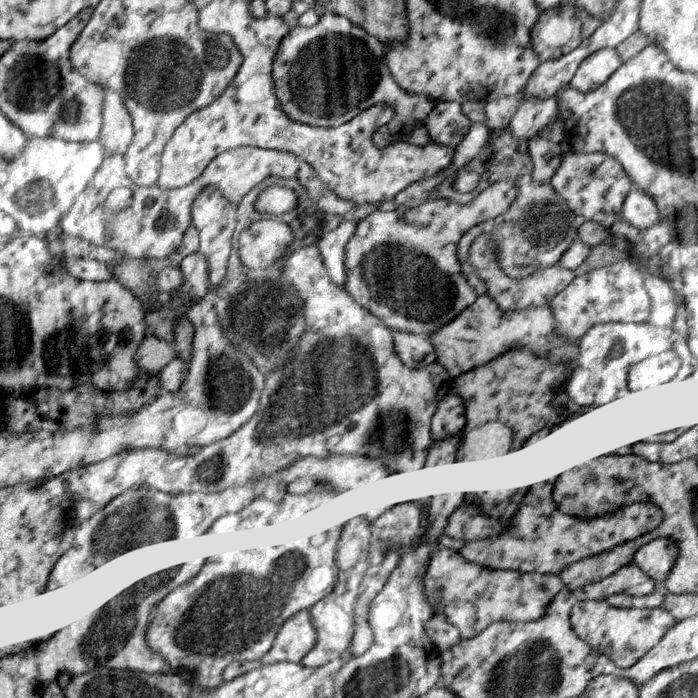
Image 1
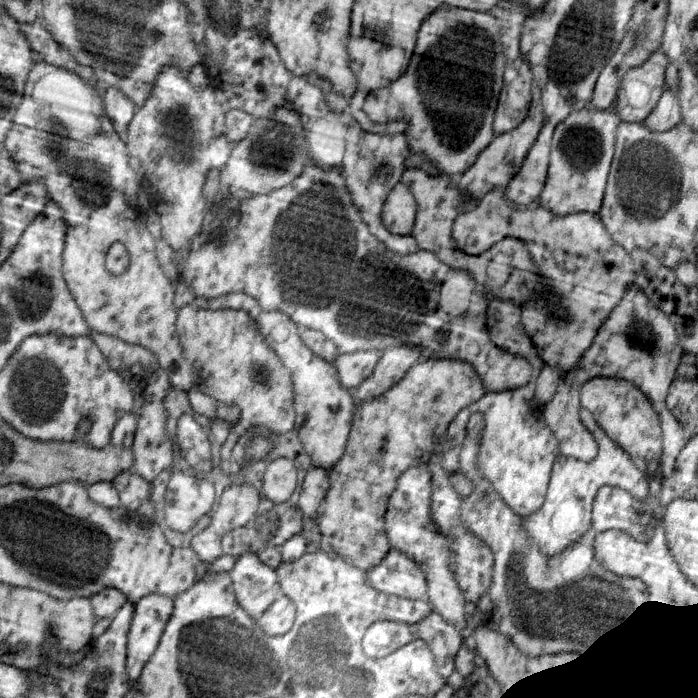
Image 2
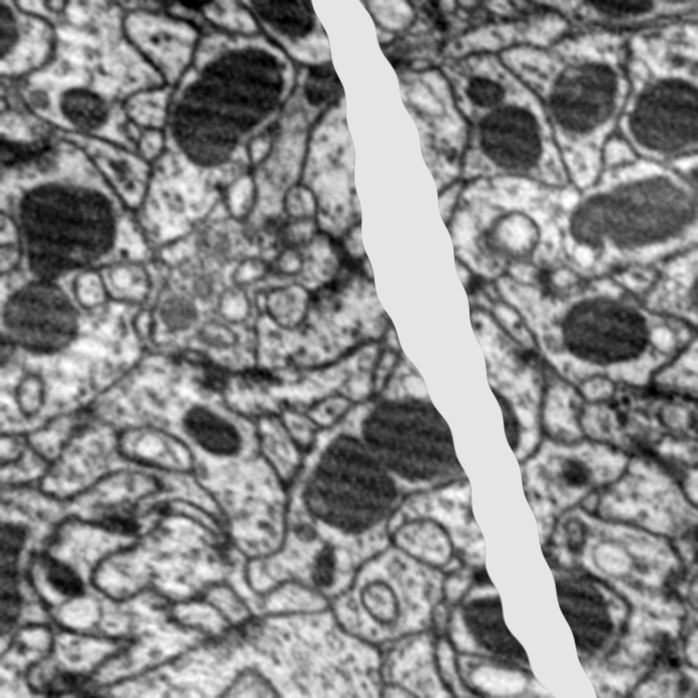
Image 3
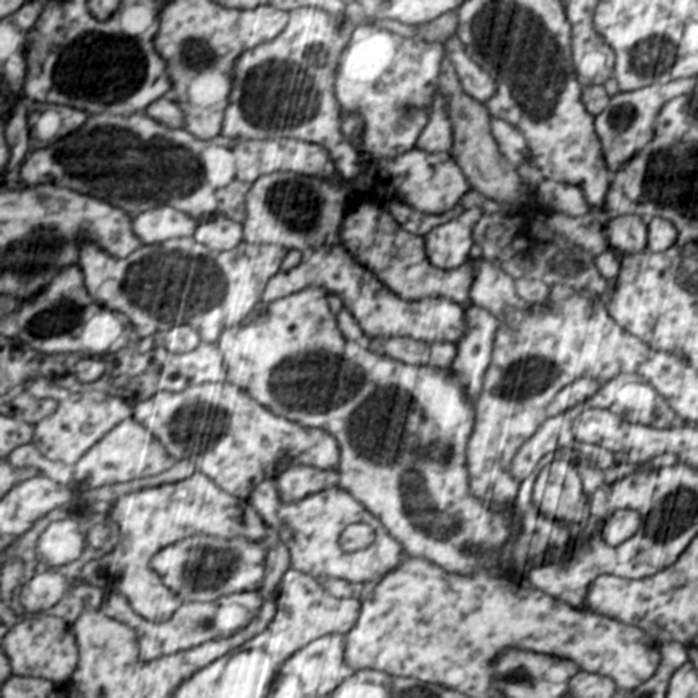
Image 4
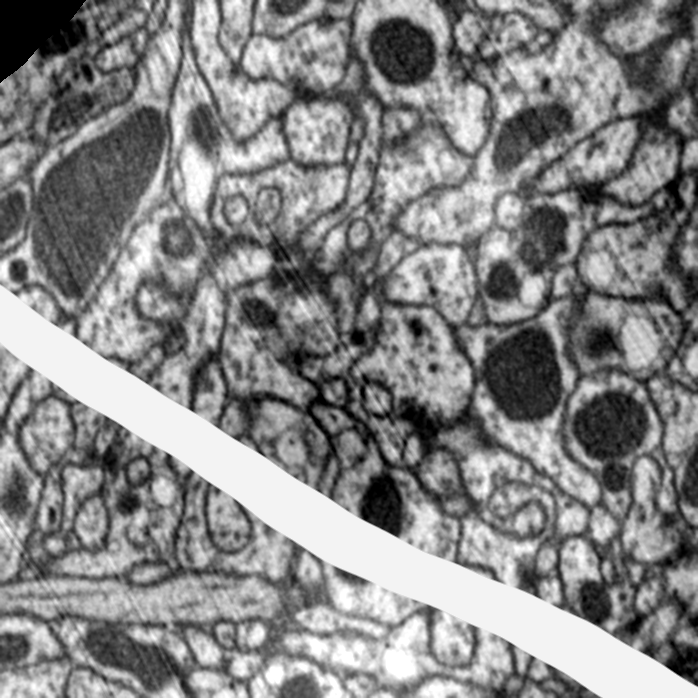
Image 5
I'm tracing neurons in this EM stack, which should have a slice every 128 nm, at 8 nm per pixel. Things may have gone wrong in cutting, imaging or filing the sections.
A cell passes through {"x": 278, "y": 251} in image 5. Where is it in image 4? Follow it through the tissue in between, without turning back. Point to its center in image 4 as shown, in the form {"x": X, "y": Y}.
{"x": 311, "y": 529}

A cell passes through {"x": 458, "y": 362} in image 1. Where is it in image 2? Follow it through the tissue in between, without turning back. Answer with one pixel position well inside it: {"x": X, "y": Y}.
{"x": 325, "y": 412}

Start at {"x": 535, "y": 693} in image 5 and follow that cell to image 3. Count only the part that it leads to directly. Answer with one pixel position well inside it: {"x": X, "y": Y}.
{"x": 227, "y": 14}

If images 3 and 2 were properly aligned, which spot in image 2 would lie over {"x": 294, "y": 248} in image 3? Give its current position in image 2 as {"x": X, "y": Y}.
{"x": 164, "y": 422}

